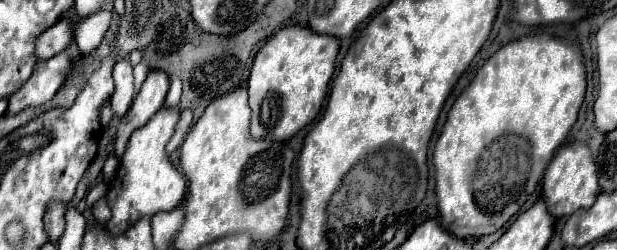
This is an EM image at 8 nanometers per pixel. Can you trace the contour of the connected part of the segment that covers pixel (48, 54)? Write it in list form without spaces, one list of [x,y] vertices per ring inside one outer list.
[[[58,20],[54,26],[44,30],[36,40],[36,58],[48,60],[60,54],[72,40],[72,26],[68,20]]]

